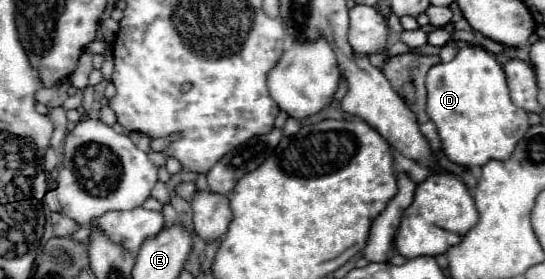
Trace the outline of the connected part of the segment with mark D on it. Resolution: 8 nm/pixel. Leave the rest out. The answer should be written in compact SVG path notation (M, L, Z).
M463 47L459 49L453 61L433 65L426 76L426 89L429 91L426 102L427 115L437 125L443 153L449 161L457 165L483 167L491 159L509 159L515 151L517 141L521 141L521 137L529 129L527 113L523 109L517 109L509 99L509 89L501 65L495 61L491 53L487 53L481 47Z

